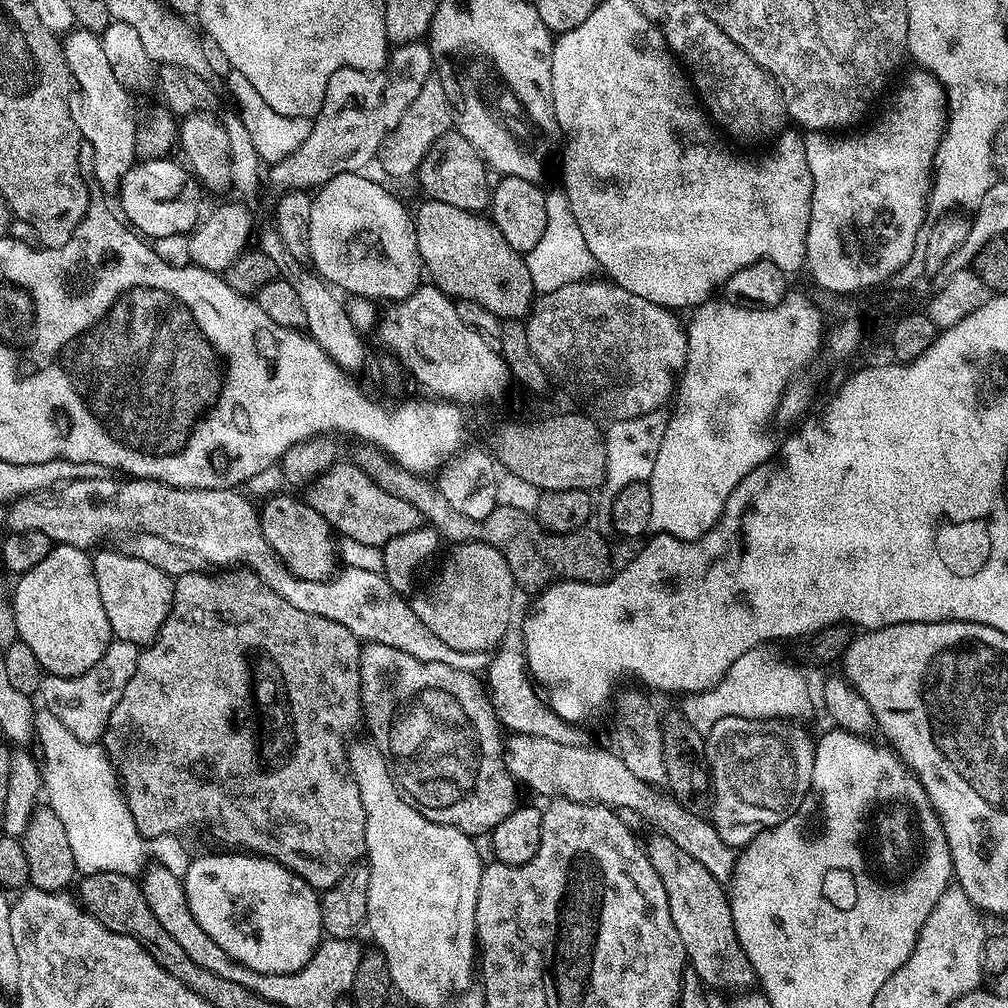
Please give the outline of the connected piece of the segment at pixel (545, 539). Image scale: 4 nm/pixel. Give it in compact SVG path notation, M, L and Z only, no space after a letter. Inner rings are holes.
M360 442L355 446L357 448L350 456L351 463L357 464L371 480L378 482L378 486L382 486L386 494L394 494L394 498L410 502L410 506L418 510L421 521L435 528L445 541L452 540L453 545L486 543L500 551L510 566L517 589L525 588L528 592L539 594L551 584L559 584L561 580L602 584L613 575L609 541L595 527L585 526L577 532L547 532L533 513L500 504L486 518L466 518L446 502L442 490L431 479L425 478L421 473L406 470L398 461L381 452L375 444Z

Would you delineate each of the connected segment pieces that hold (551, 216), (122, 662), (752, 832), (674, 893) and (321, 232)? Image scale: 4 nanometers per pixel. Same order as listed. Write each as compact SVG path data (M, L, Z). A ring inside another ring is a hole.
M549 189L545 196L546 231L542 234L541 241L524 256L533 289L542 294L579 280L587 280L597 267L594 254L590 254L590 246L586 246L586 237L578 227L578 218L574 218L574 210L570 210L570 202L563 189Z
M113 639L106 654L86 674L81 676L45 675L39 688L39 699L44 699L43 707L74 738L87 744L95 744L103 737L106 726L110 722L110 714L114 714L114 706L118 706L118 698L122 698L122 690L126 690L126 682L134 678L134 670L138 666L138 658L142 651L141 645L131 644L125 640Z
M731 716L714 722L707 732L704 756L708 759L710 777L710 819L722 842L731 848L739 850L760 832L785 823L797 815L808 800L812 775L818 767L818 753L813 737L808 737L800 728L803 727L799 723L786 720L751 720Z
M652 834L648 844L646 840L646 851L658 878L662 878L662 886L666 886L666 898L670 902L670 918L674 918L674 926L678 930L678 935L682 938L682 946L688 955L688 964L691 971L698 974L700 983L712 988L740 988L742 990L748 983L756 980L756 969L750 966L750 958L746 956L746 950L742 950L740 936L734 930L734 918L730 914L728 905L729 893L725 885L698 858L691 854L686 854L682 846L670 842L670 838L659 834Z
M360 172L340 173L320 186L312 196L308 256L312 260L311 267L341 293L349 297L364 296L373 302L399 302L414 294L422 283L416 222L410 208L408 212L407 206L394 193L387 192L378 181L366 175Z

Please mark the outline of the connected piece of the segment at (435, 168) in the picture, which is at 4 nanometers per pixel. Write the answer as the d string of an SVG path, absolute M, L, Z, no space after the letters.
M449 130L434 142L434 146L430 146L426 158L422 158L418 181L424 187L423 195L429 200L446 202L446 206L458 206L458 210L483 213L490 204L488 176L489 169L478 150L474 150L474 146L470 146L460 132Z

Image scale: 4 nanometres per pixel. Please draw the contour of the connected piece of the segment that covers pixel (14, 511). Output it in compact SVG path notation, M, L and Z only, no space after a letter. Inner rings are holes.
M97 474L89 476L86 480L69 480L67 484L59 485L51 490L43 492L35 492L29 496L23 496L20 500L11 501L8 512L8 528L13 532L41 532L46 534L46 538L50 538L56 544L69 544L75 548L91 549L91 544L96 543L102 536L110 532L120 532L119 534L154 534L157 538L166 538L169 542L175 542L176 545L184 547L185 550L190 550L201 561L209 560L210 563L216 564L212 566L245 566L247 569L255 572L256 576L262 578L266 586L270 586L270 590L274 590L274 594L281 596L286 602L290 602L290 606L294 606L298 610L302 610L306 614L318 614L318 618L330 618L330 622L338 622L342 626L346 626L346 630L350 630L350 634L354 634L356 639L361 642L371 642L373 644L381 644L382 646L394 646L394 650L406 650L406 654L412 655L413 658L418 658L422 662L442 662L446 666L454 666L458 670L466 670L477 674L483 673L490 663L488 652L467 652L466 650L454 650L451 646L446 646L445 642L428 630L422 624L421 619L414 610L411 609L409 601L405 599L401 593L394 590L394 586L390 586L390 582L384 575L370 570L354 570L350 567L345 567L338 575L327 580L307 580L306 578L298 578L298 574L294 574L287 566L278 558L278 554L270 546L270 542L266 542L266 534L262 534L262 526L260 525L260 513L257 505L252 505L246 497L243 496L243 491L233 490L230 488L179 488L178 486L170 486L163 484L160 480L138 480L135 478L112 478L116 480L107 480L107 475Z

